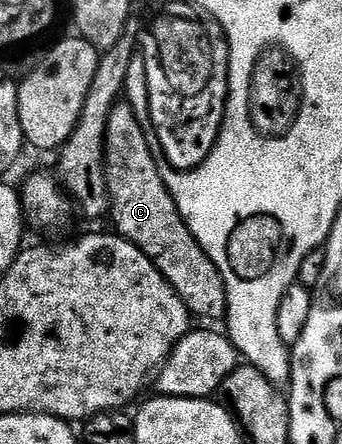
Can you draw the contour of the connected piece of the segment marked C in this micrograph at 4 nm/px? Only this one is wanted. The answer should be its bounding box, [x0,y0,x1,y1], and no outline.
[104,101,228,318]

